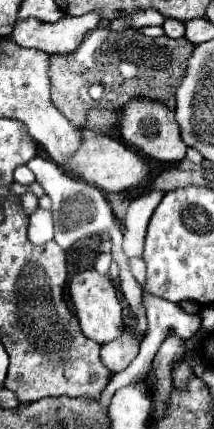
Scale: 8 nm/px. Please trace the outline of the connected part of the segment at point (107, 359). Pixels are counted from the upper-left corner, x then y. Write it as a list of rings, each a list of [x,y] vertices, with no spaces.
[[[140,307],[136,311],[136,327],[134,329],[126,329],[116,341],[102,345],[100,355],[104,363],[110,363],[110,371],[118,373],[124,371],[130,361],[138,355],[138,347],[140,347],[140,335],[146,333],[146,315],[144,315],[144,307]]]

